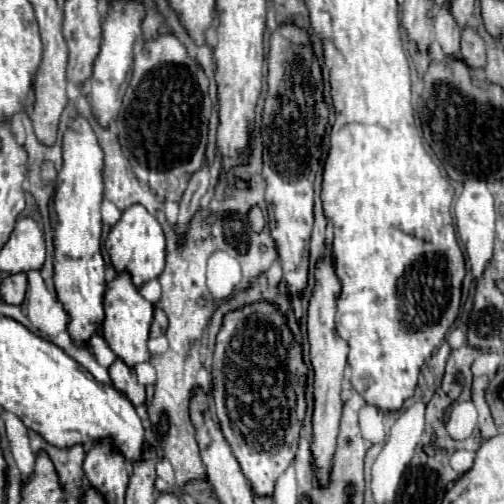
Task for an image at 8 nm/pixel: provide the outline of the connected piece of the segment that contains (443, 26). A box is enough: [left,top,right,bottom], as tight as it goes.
[433,6,461,58]

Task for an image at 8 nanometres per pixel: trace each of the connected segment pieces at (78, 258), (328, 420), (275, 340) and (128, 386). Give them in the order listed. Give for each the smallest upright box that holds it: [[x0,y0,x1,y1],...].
[[49,118,105,344],[307,260,347,488],[213,302,307,496],[109,360,145,406]]

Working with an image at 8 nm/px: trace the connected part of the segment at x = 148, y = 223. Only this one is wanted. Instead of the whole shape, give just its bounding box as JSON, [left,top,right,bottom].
[105,204,165,288]

